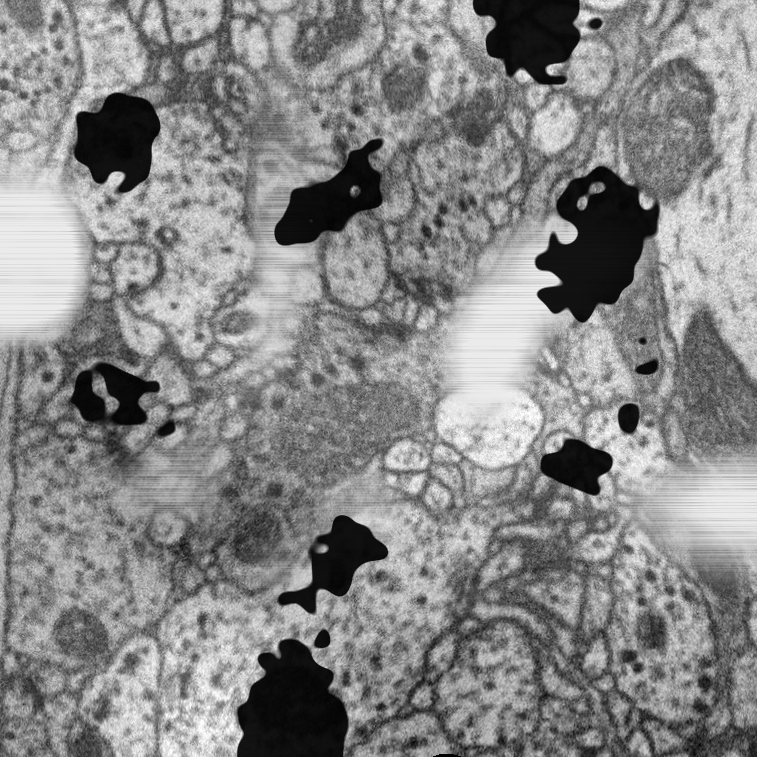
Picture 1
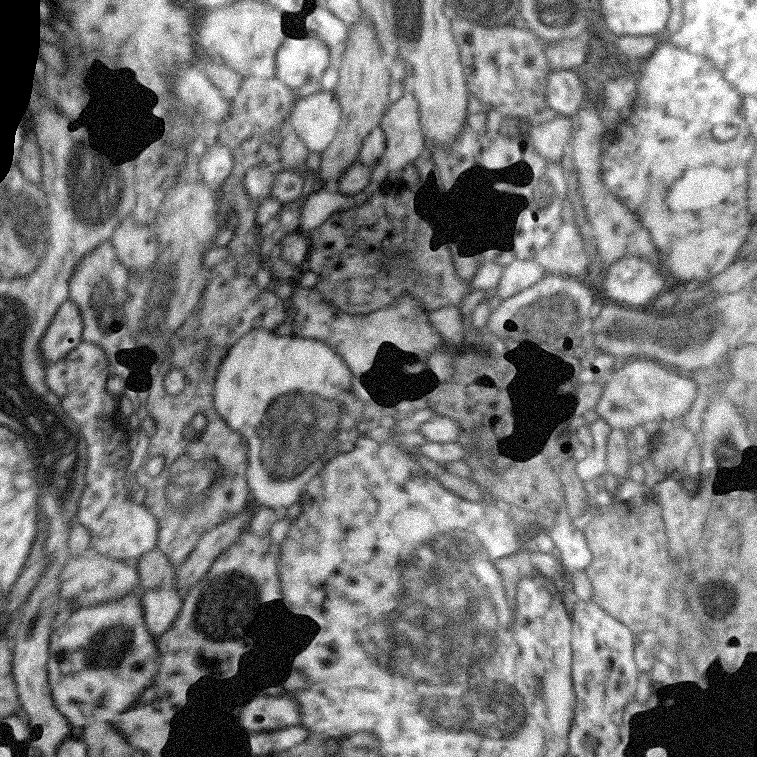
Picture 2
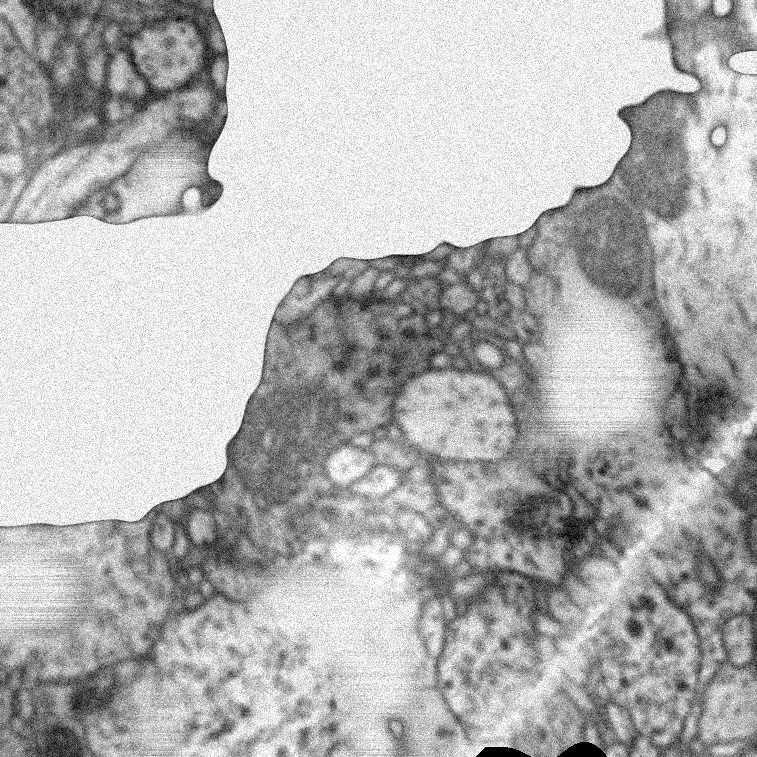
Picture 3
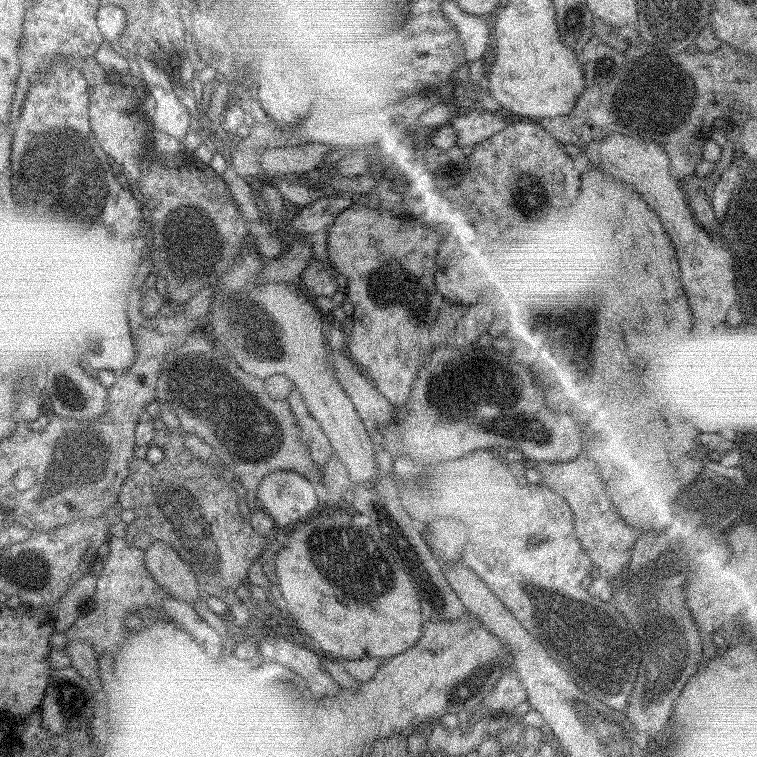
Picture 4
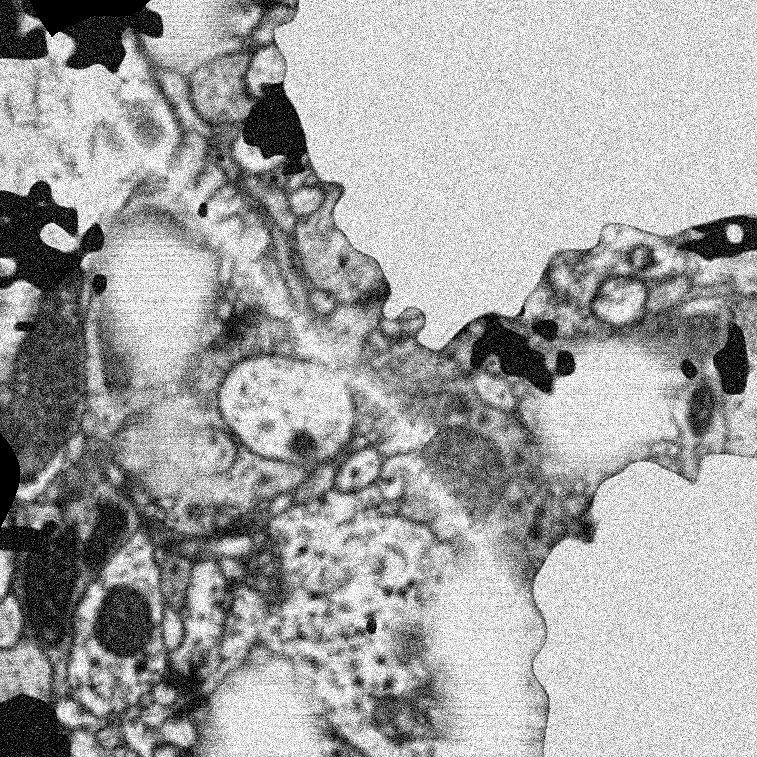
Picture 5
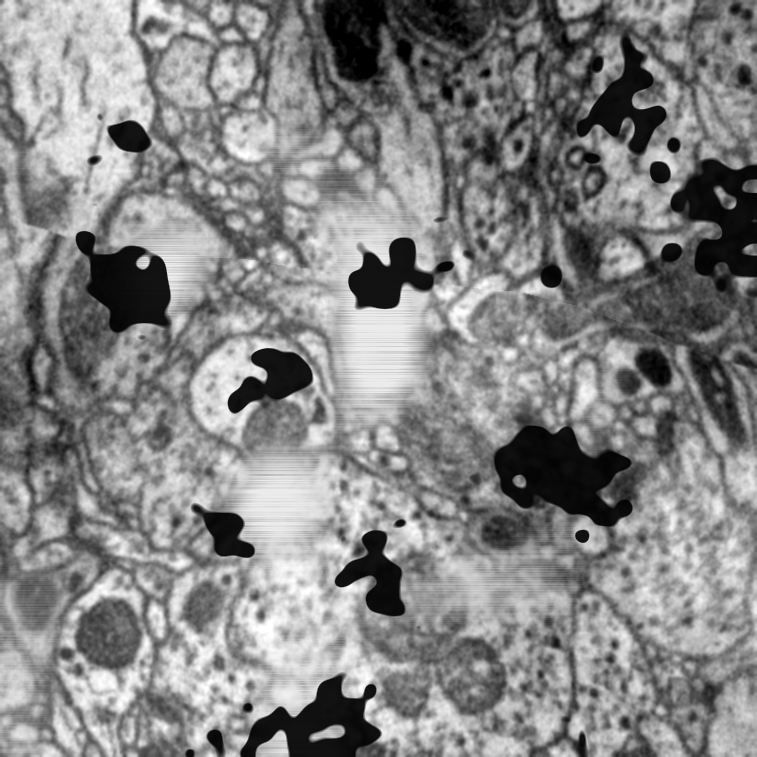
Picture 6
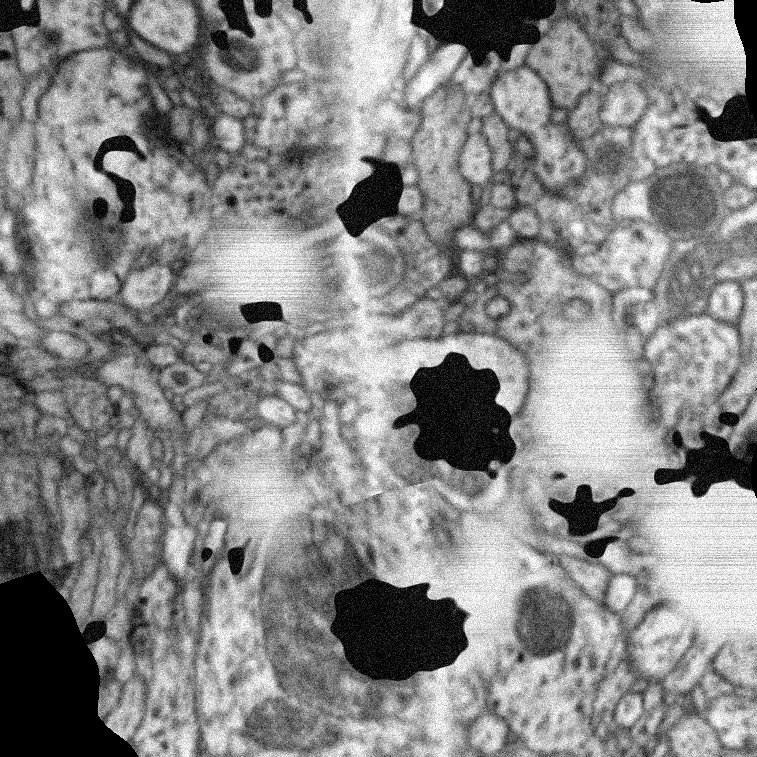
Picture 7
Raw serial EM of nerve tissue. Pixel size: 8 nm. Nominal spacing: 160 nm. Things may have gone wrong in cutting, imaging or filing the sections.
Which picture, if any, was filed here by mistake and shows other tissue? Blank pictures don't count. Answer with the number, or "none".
4

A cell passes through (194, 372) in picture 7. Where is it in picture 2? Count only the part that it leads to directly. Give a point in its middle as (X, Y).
(585, 396)

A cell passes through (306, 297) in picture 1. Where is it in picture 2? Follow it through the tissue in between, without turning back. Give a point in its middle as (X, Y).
(516, 276)

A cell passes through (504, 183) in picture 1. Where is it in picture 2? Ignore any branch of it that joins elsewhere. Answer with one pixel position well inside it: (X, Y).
(349, 245)

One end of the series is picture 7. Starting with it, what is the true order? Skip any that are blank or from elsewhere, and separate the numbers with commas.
7, 2, 6, 5, 1, 3

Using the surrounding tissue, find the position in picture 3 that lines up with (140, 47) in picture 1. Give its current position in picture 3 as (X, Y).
(106, 80)

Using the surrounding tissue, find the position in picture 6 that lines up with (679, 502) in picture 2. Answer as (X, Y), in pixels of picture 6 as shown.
(734, 473)

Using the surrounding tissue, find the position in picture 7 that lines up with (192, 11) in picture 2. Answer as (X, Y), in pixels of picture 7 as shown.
(608, 56)

